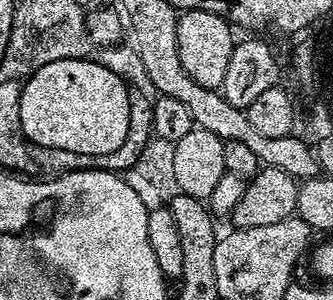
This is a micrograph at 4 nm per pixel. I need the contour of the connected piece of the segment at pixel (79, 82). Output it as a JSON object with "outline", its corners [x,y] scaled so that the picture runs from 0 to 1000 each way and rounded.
{"outline":[[[177,193],[84,250],[60,307],[60,430],[96,487],[198,493],[258,520],[330,513],[366,490],[390,417],[390,287],[357,247],[261,193]]]}

